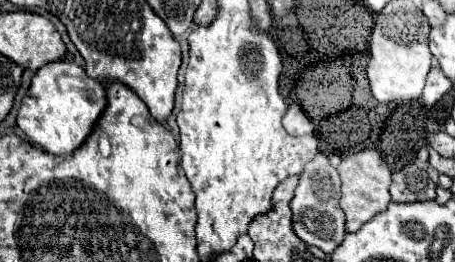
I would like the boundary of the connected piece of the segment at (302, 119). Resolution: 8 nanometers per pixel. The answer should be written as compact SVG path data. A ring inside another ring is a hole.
M289 103L289 109L283 117L283 127L291 135L309 135L313 133L313 123L307 119L299 103Z

